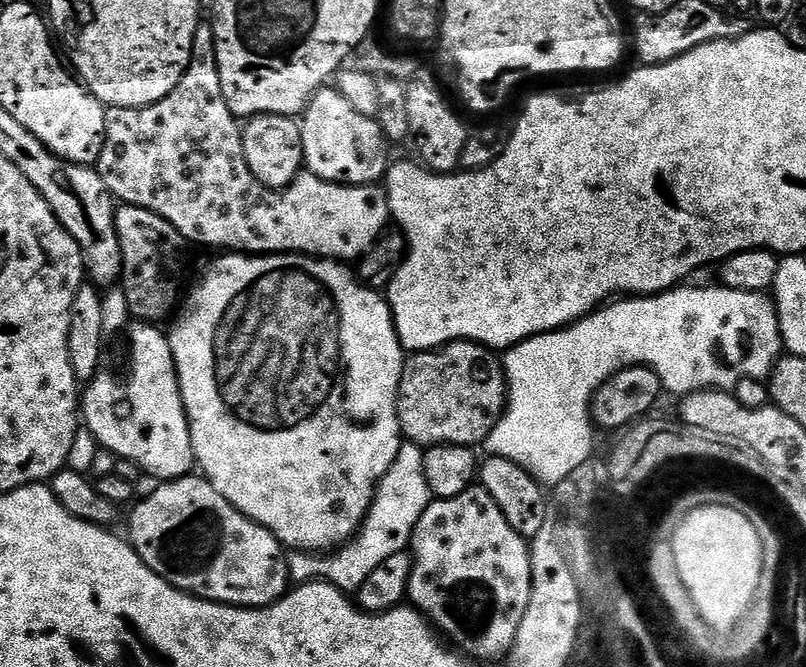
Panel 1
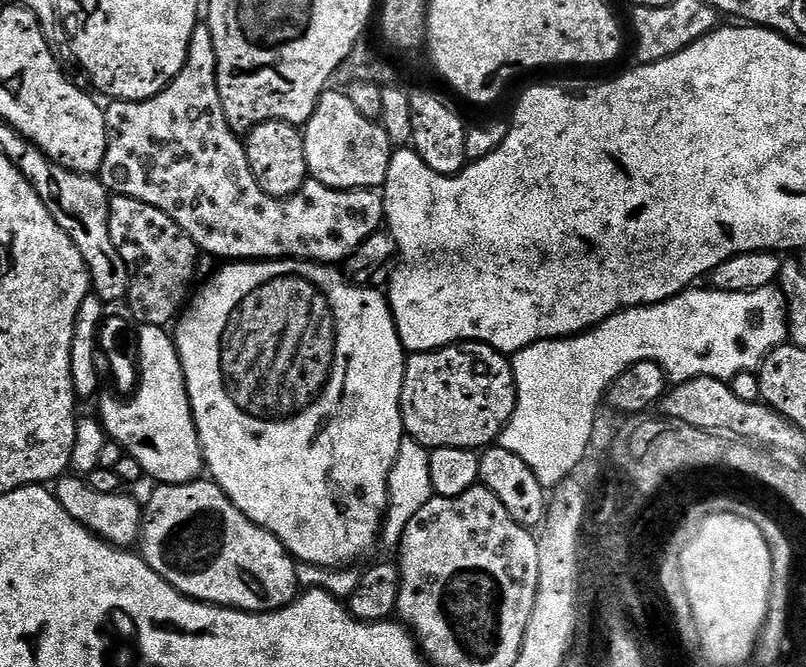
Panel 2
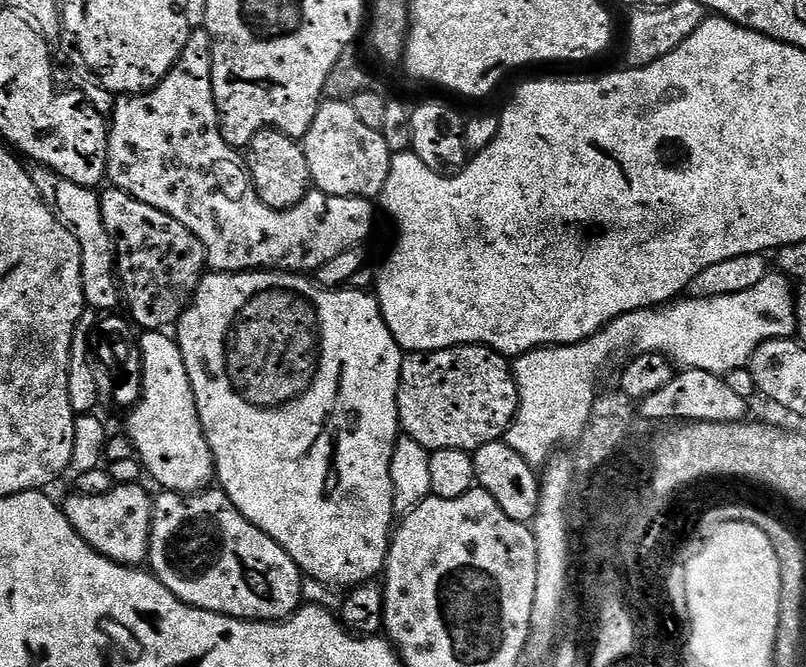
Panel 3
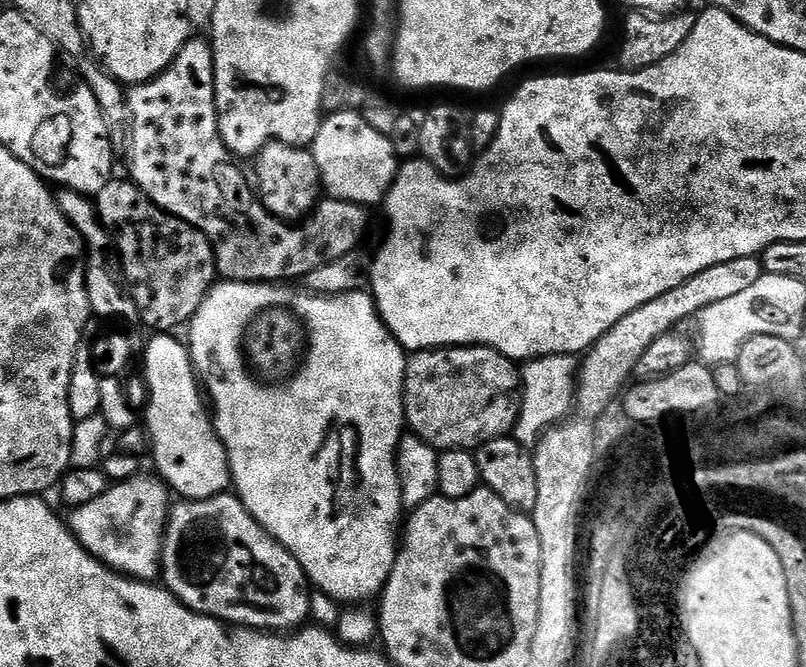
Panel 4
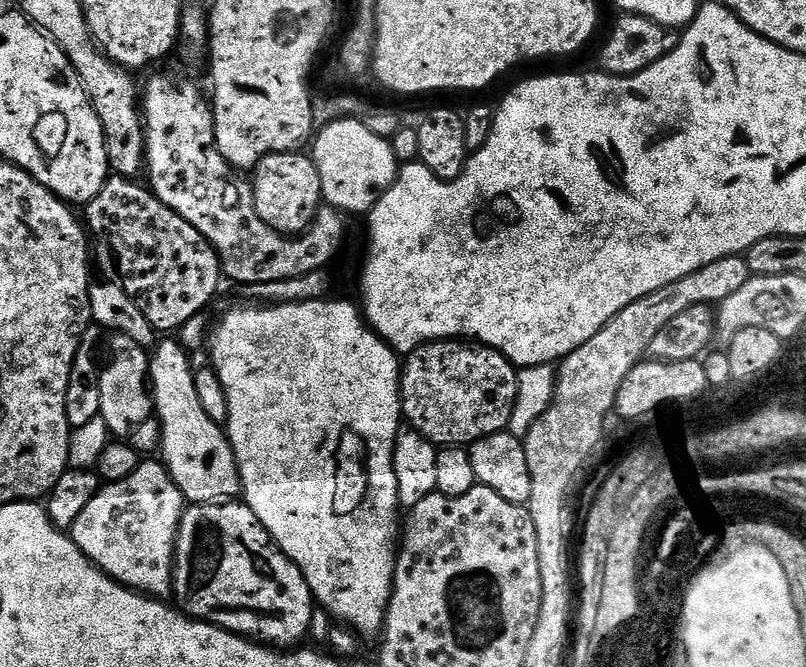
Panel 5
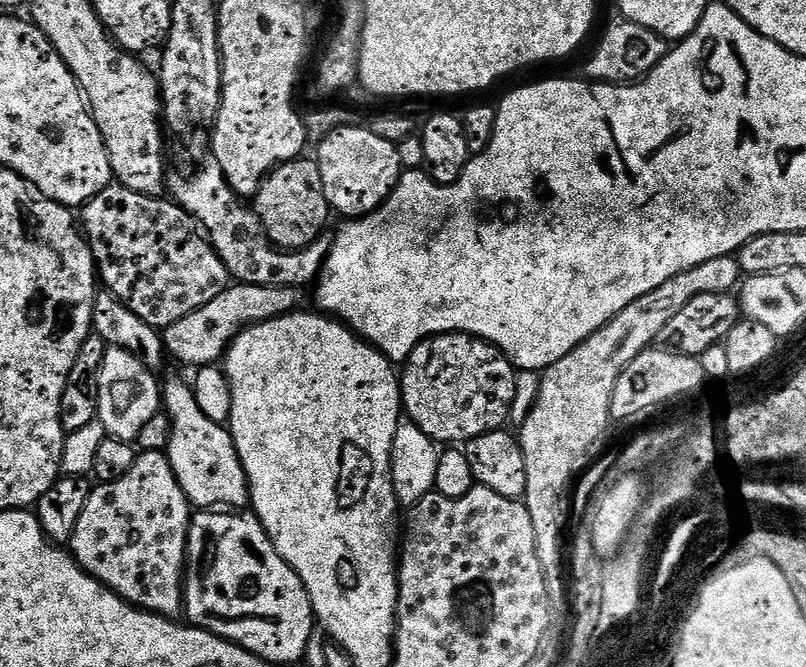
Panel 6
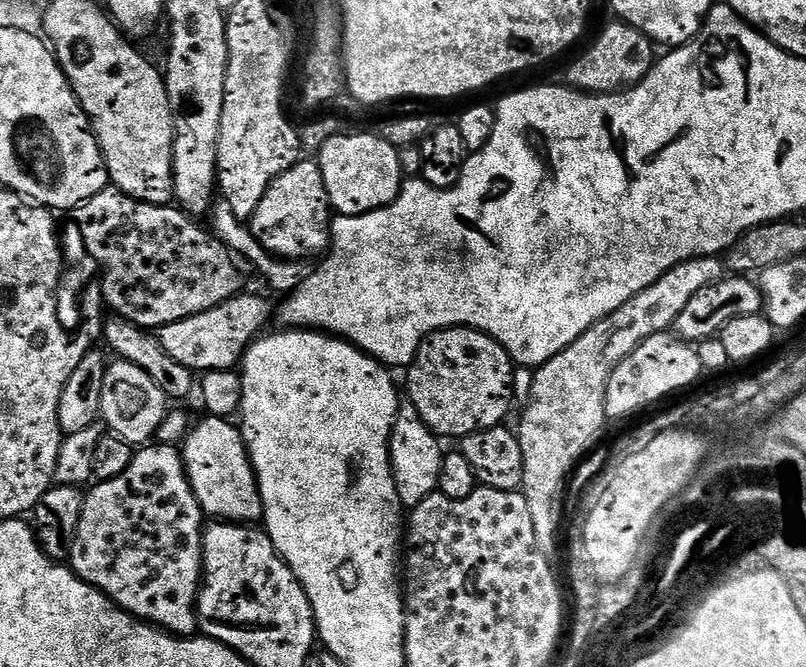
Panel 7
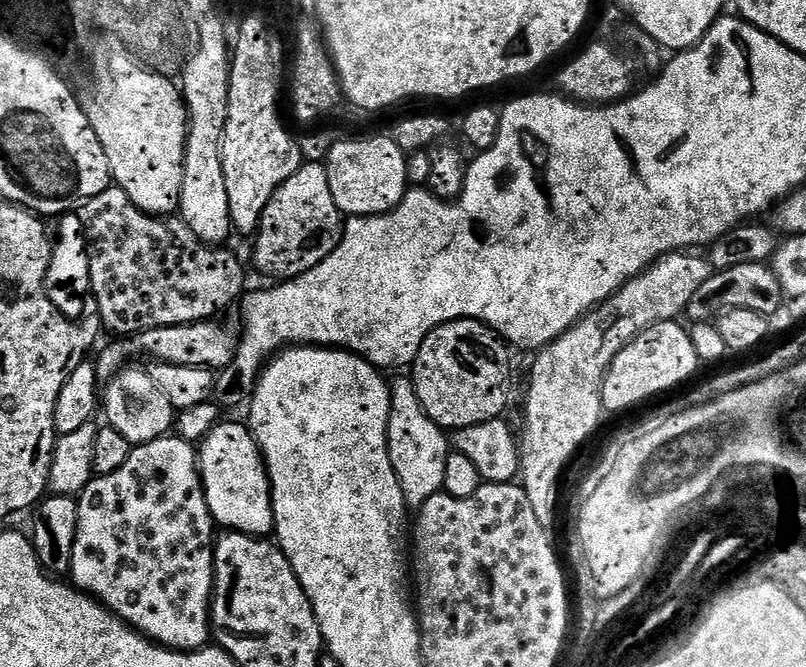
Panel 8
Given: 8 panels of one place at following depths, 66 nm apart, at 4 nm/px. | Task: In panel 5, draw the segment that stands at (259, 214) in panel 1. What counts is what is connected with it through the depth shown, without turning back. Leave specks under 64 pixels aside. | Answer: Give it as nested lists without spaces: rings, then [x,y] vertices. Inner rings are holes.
[[[156,76],[142,88],[142,115],[144,117],[144,158],[146,161],[147,187],[170,210],[174,210],[190,226],[203,234],[220,259],[220,270],[236,284],[265,284],[286,278],[298,278],[319,268],[328,268],[331,260],[344,248],[348,240],[349,217],[337,208],[321,207],[316,221],[307,232],[294,237],[284,236],[278,230],[266,226],[258,218],[254,206],[251,183],[239,171],[233,170],[222,158],[216,145],[216,127],[212,117],[212,106],[206,92],[188,80],[176,76]]]

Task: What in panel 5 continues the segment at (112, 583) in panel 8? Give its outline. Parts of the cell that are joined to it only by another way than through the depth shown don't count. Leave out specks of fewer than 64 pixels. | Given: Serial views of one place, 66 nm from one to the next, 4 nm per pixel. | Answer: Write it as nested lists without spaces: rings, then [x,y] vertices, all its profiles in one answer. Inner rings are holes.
[[[145,459],[122,482],[104,484],[70,529],[72,541],[111,580],[153,598],[168,598],[172,590],[172,559],[176,557],[178,526],[186,501],[168,468],[159,459]]]

